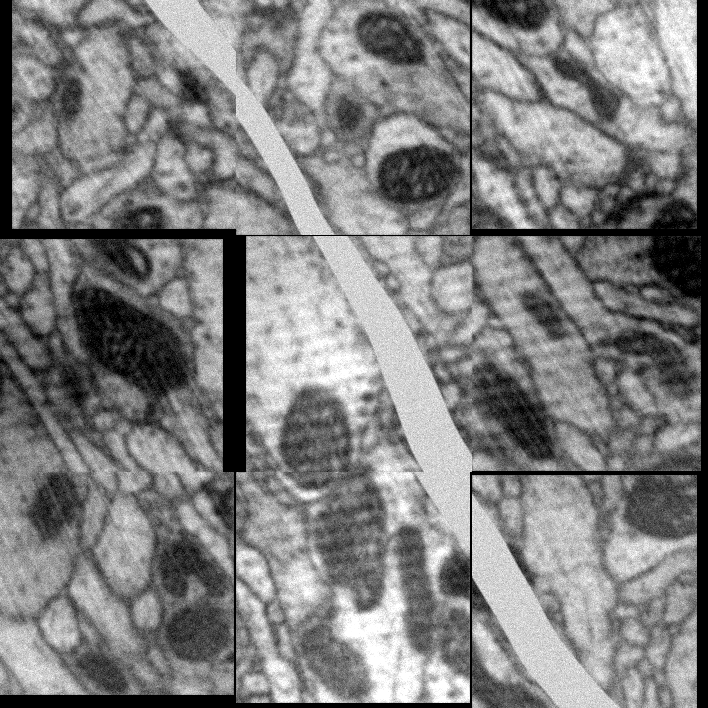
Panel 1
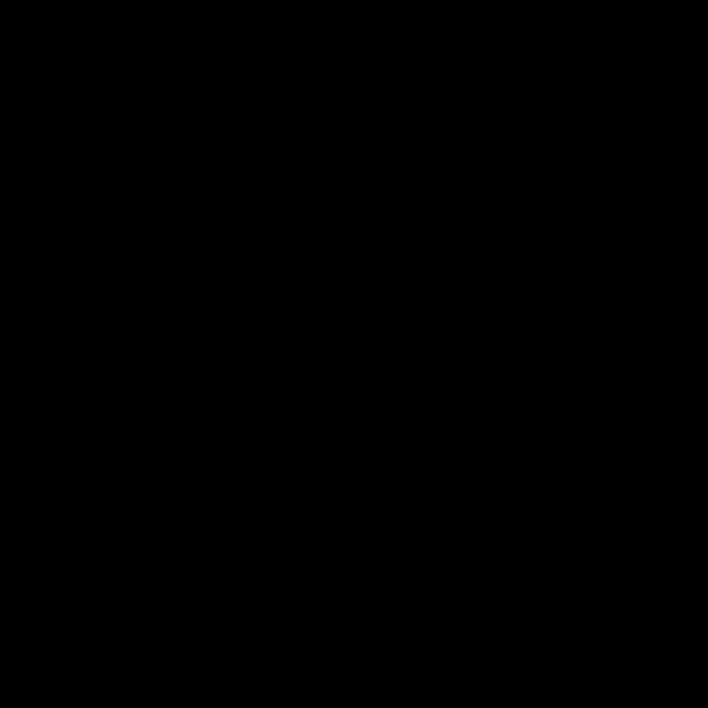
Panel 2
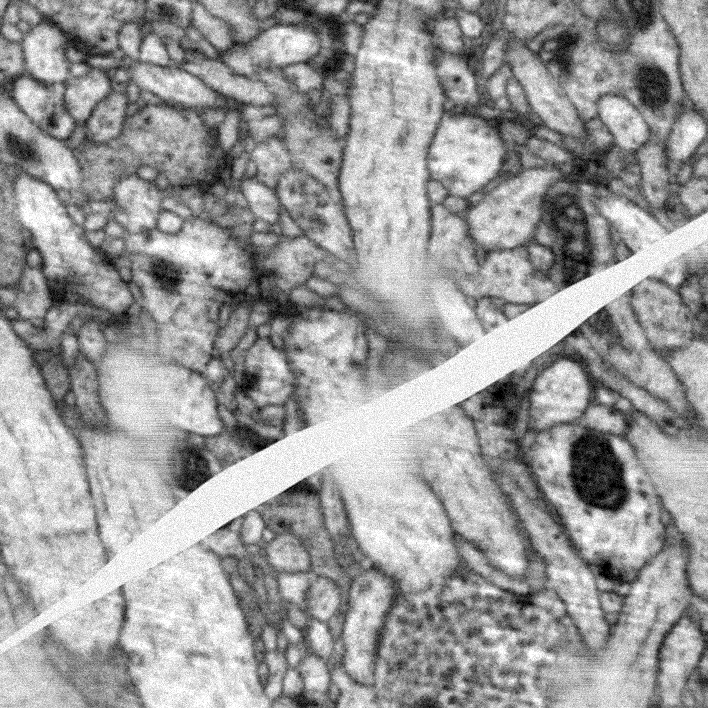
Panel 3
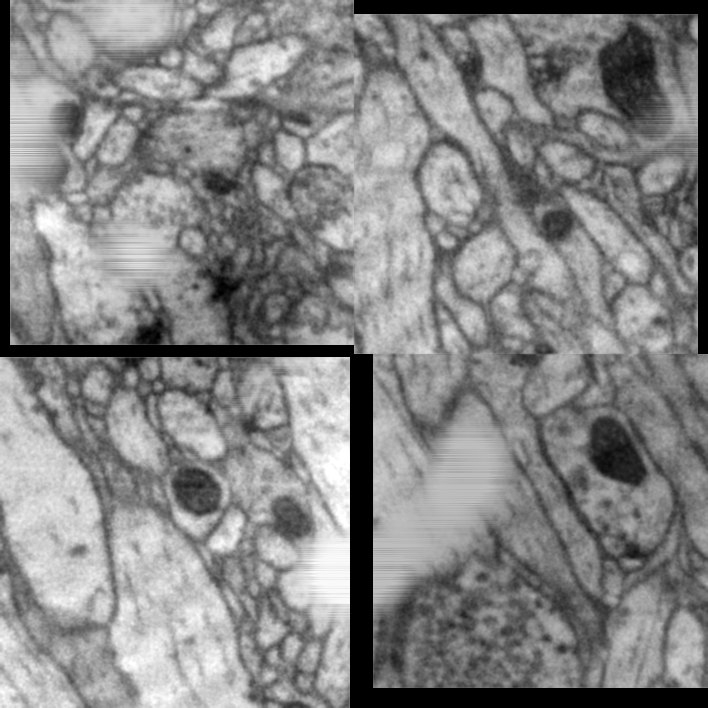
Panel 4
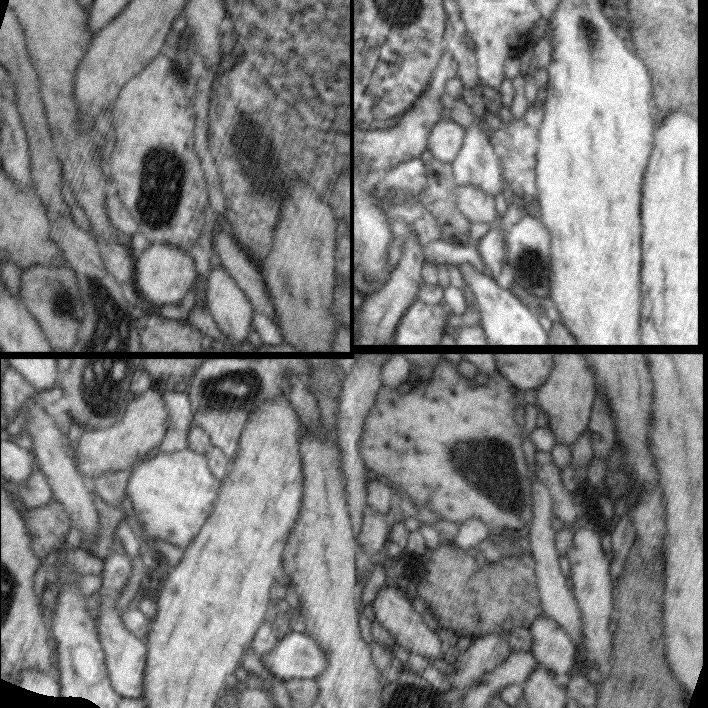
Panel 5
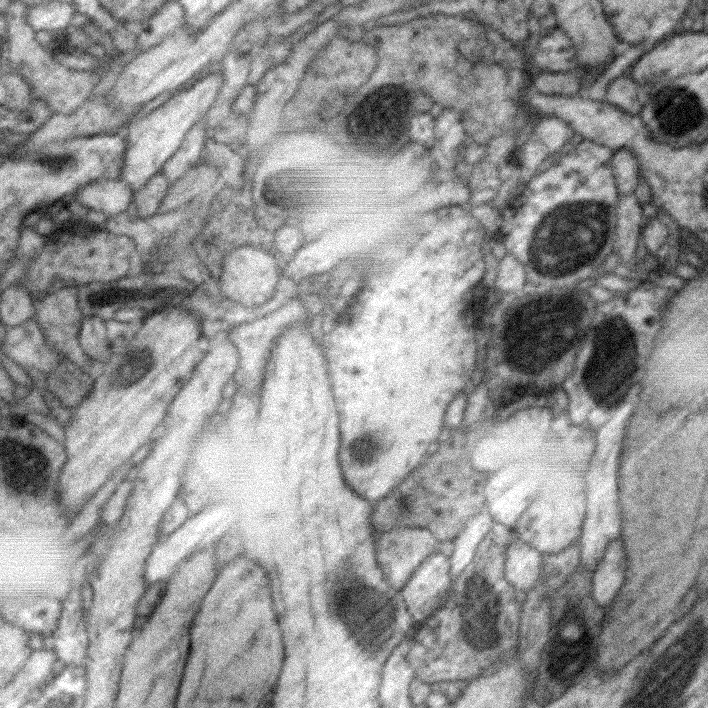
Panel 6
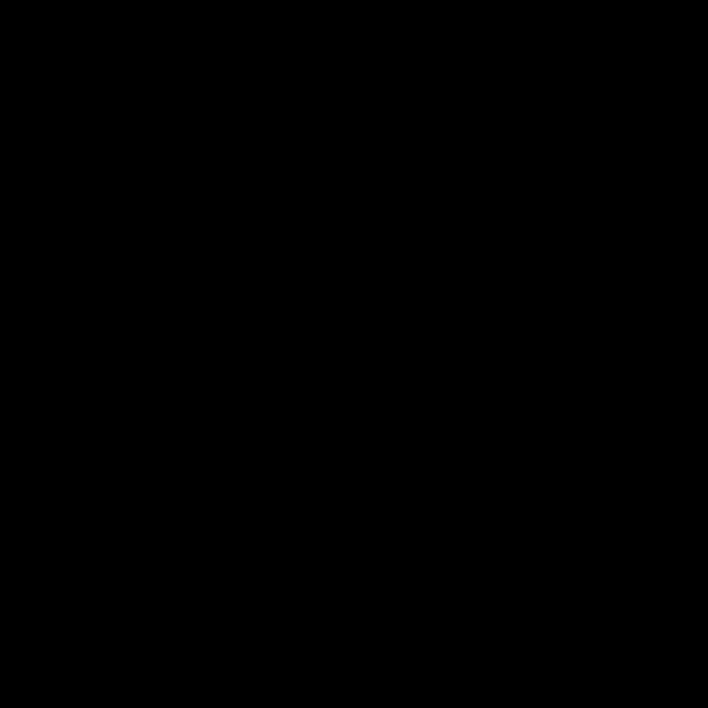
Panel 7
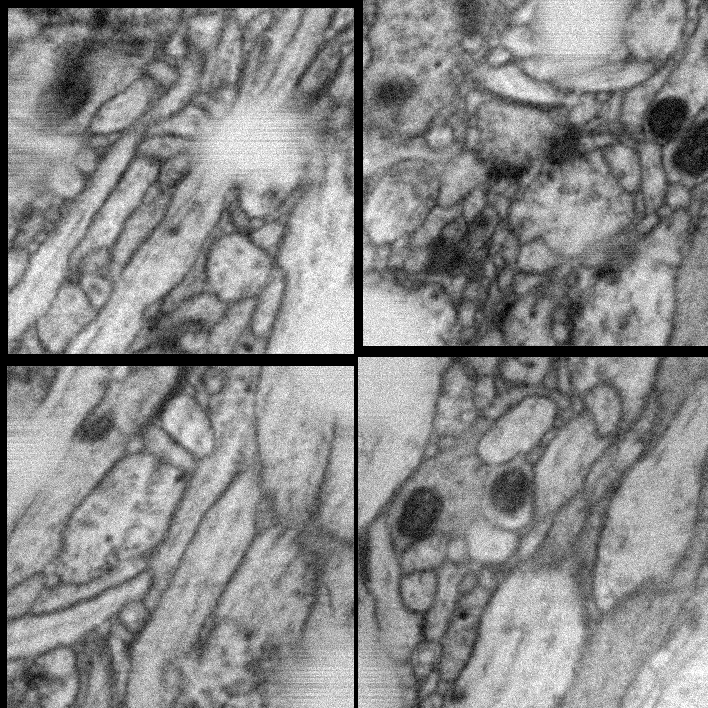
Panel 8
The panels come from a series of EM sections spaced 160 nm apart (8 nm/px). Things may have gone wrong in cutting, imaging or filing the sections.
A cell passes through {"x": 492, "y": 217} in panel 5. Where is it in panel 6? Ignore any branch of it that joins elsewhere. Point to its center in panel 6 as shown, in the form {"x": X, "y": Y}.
{"x": 400, "y": 551}

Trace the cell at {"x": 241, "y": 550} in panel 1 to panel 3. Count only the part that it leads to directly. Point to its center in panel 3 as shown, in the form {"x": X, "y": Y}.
{"x": 323, "y": 599}

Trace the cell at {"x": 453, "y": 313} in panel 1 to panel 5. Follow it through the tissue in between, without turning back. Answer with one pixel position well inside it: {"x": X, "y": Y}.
{"x": 144, "y": 425}

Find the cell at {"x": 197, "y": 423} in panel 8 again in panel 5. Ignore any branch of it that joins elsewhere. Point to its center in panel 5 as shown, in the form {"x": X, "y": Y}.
{"x": 166, "y": 272}

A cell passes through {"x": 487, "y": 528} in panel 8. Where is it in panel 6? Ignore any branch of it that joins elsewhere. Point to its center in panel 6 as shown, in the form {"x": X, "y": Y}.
{"x": 524, "y": 564}

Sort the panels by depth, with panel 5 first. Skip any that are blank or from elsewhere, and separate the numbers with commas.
5, 3, 4, 8, 6, 1

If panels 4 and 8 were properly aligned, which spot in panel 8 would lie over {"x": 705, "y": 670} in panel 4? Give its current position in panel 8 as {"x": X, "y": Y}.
{"x": 27, "y": 703}

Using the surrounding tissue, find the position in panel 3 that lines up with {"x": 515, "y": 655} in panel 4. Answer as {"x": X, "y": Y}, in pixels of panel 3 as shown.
{"x": 505, "y": 688}

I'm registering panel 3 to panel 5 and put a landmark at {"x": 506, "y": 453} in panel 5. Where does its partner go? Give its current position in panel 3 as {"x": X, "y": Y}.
{"x": 163, "y": 293}

